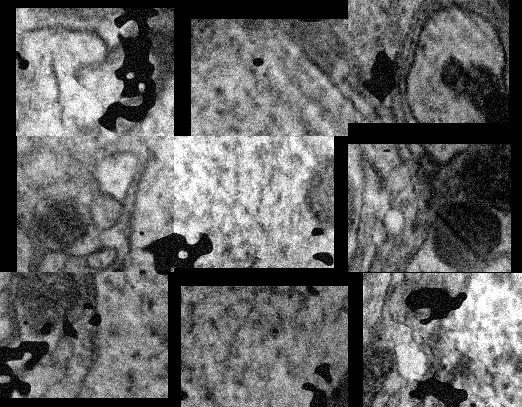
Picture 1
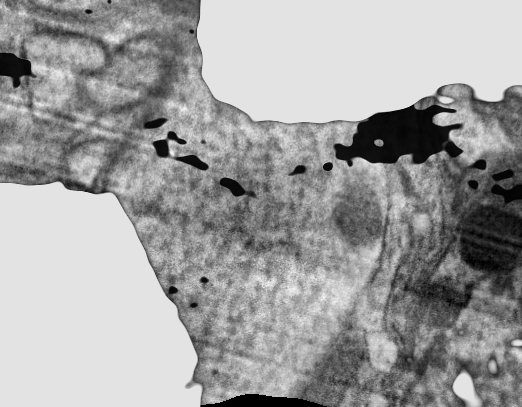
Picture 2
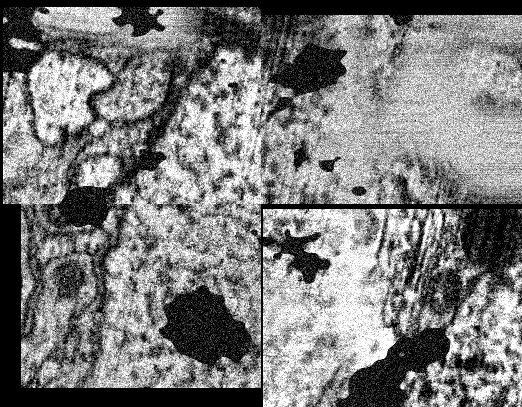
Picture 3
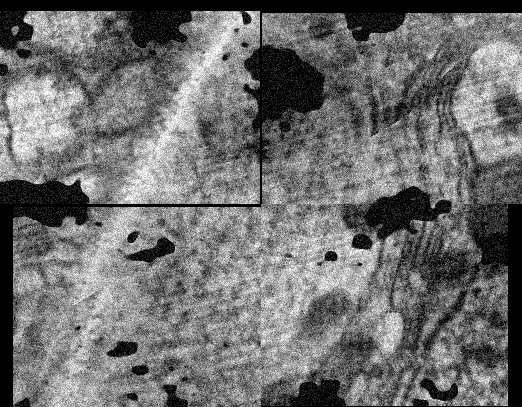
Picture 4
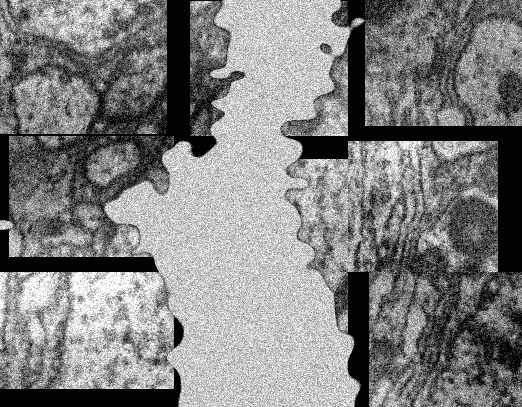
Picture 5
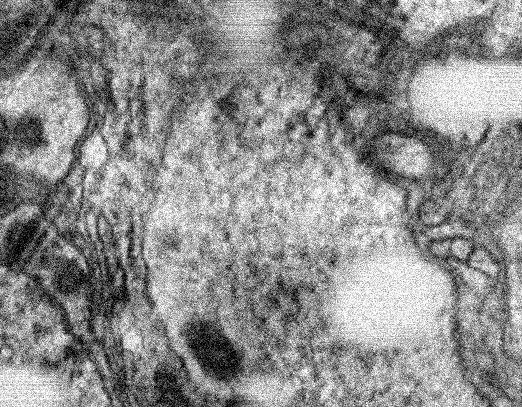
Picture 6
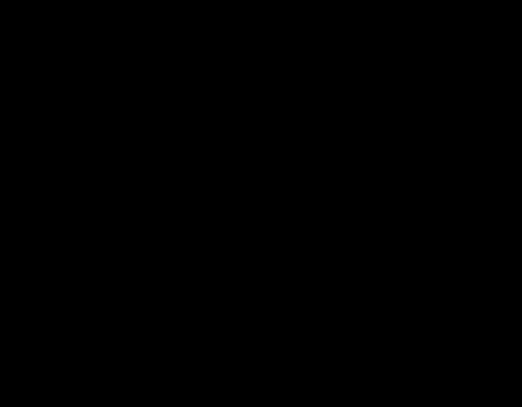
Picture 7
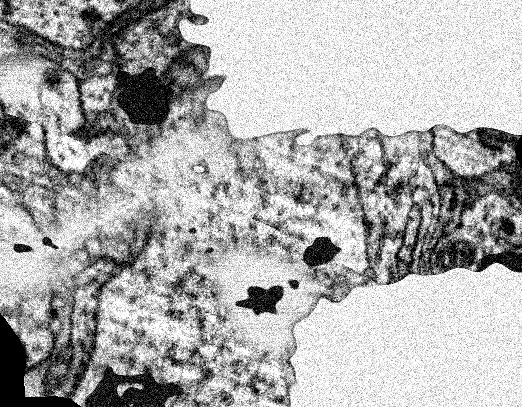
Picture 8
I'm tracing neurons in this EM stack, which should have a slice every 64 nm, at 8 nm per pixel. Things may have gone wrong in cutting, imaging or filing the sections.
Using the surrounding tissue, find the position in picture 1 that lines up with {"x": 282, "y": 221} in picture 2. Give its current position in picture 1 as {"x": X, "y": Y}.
{"x": 252, "y": 207}

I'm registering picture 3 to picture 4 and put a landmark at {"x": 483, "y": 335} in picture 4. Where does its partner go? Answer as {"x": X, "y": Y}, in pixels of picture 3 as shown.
{"x": 478, "y": 351}

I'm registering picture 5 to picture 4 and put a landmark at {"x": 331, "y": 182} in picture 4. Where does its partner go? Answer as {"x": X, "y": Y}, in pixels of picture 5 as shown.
{"x": 306, "y": 234}

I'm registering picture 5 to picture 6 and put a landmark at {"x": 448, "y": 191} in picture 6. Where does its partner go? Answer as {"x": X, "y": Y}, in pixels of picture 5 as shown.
{"x": 76, "y": 198}

